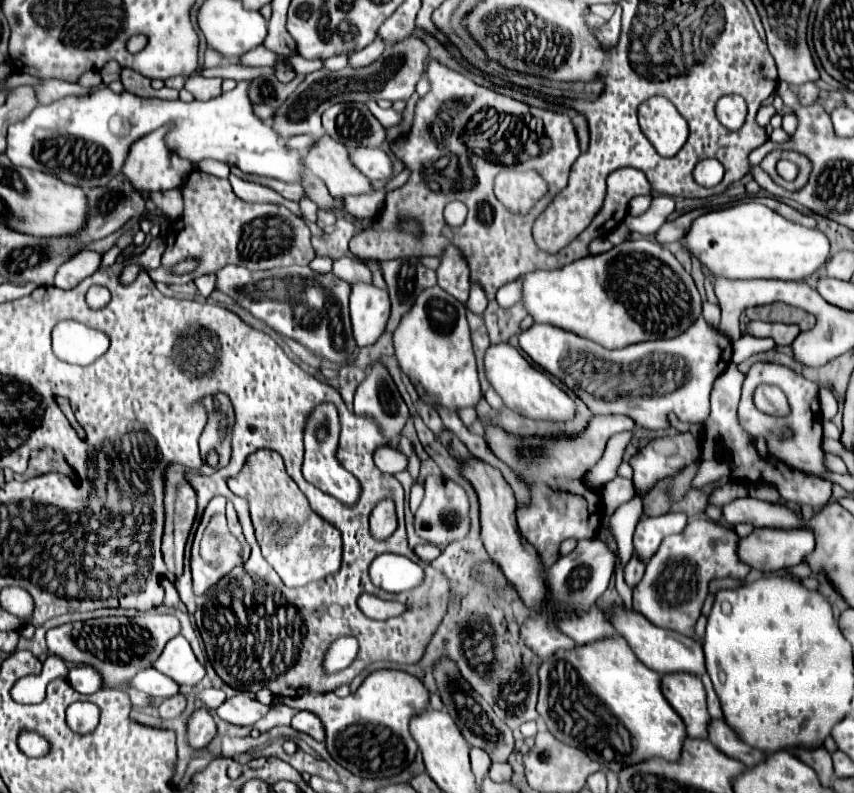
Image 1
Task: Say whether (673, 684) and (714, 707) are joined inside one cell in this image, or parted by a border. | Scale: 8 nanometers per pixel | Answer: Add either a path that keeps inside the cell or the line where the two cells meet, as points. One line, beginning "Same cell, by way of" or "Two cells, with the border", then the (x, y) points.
Two cells, with the border (700, 677), (702, 683), (704, 684), (704, 689), (707, 695), (707, 708), (711, 718)

